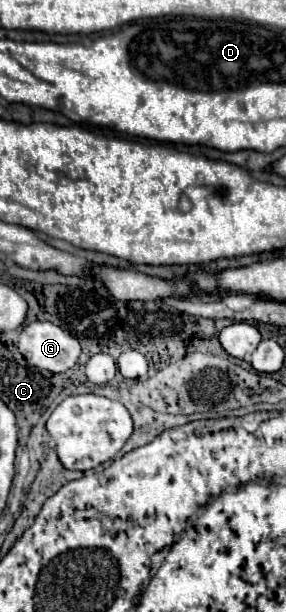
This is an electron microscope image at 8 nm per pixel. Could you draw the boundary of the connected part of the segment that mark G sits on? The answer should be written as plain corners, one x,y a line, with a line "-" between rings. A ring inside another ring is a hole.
35,321
23,327
19,351
29,365
41,371
65,373
77,363
81,345
61,327
49,321

